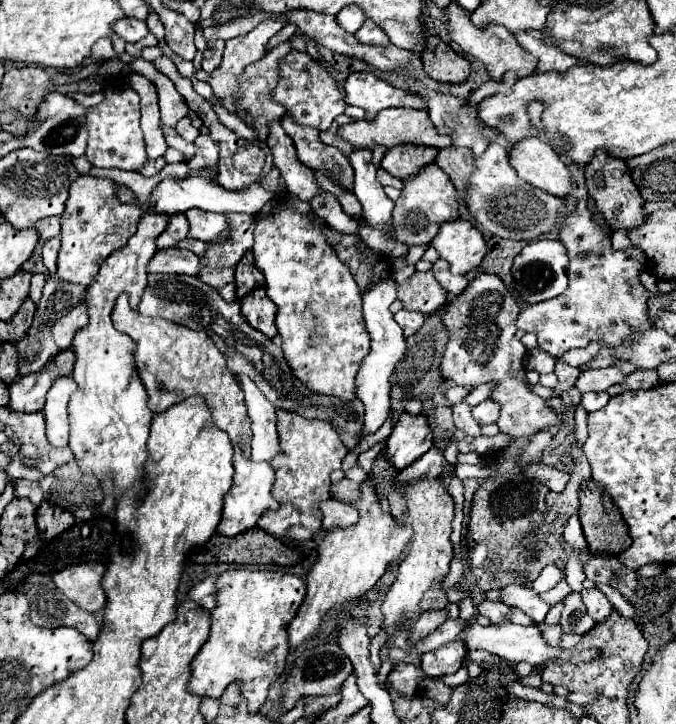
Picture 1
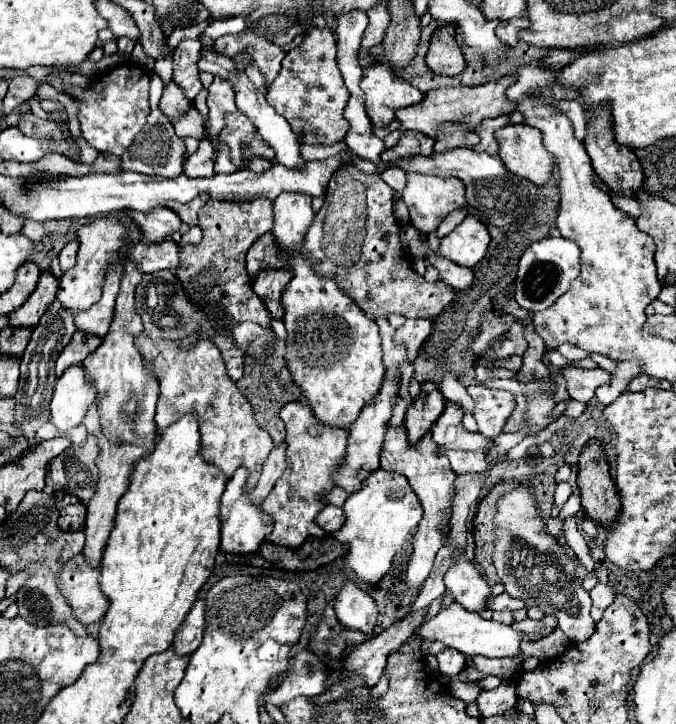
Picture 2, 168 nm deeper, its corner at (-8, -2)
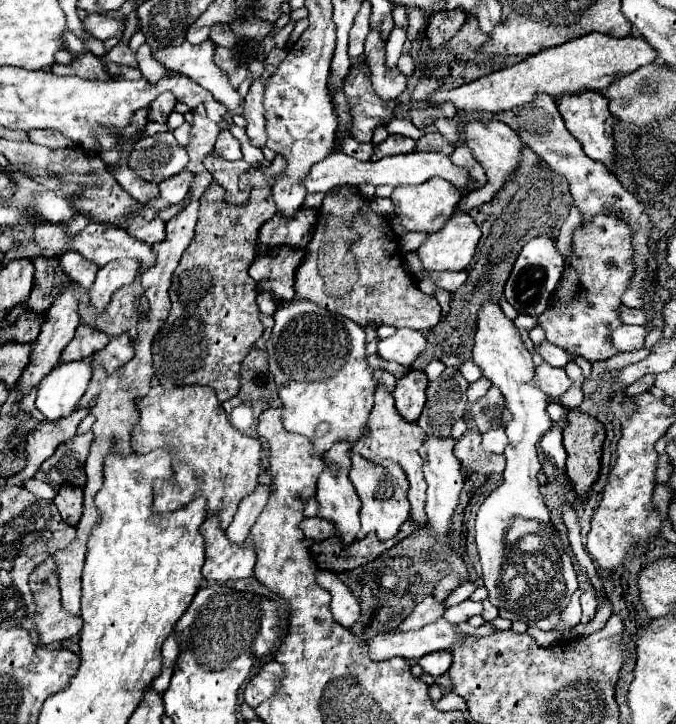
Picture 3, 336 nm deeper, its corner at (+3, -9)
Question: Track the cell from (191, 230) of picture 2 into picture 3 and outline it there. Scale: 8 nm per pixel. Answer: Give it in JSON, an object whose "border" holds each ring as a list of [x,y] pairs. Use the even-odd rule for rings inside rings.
{"border":[[[162,219],[130,221],[128,231],[130,231],[132,237],[136,237],[138,241],[144,241],[148,245],[154,245],[154,243],[160,243],[160,241],[166,239],[166,223]]]}

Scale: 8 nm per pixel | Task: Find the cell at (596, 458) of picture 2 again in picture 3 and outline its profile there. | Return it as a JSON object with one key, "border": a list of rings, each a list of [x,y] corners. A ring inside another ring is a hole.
{"border":[[[568,411],[568,425],[564,429],[564,447],[568,453],[566,467],[568,467],[568,477],[578,495],[586,495],[598,479],[602,443],[604,443],[604,425],[600,421],[592,419],[586,413],[580,413],[580,411]]]}

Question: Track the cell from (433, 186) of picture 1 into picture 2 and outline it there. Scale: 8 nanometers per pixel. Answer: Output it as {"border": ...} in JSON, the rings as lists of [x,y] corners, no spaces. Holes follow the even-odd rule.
{"border":[[[407,174],[407,186],[403,190],[403,202],[409,208],[409,216],[413,226],[419,232],[435,232],[443,218],[447,218],[453,210],[465,206],[465,186],[459,178],[441,178],[441,176],[425,176],[425,174]]]}

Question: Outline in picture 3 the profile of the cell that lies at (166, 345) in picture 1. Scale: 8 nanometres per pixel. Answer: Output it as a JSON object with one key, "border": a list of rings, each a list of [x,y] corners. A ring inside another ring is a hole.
{"border":[[[154,377],[150,383],[150,393],[146,397],[136,399],[136,407],[140,413],[138,423],[132,427],[132,449],[134,453],[150,453],[158,447],[164,447],[170,443],[172,453],[174,453],[174,479],[168,481],[156,481],[154,483],[154,513],[166,513],[166,511],[176,511],[190,503],[194,497],[204,495],[208,499],[208,515],[220,513],[220,523],[222,529],[226,529],[232,523],[232,517],[236,513],[236,507],[242,497],[246,497],[256,485],[258,485],[258,473],[260,473],[260,457],[262,457],[262,445],[258,439],[242,435],[226,417],[224,409],[220,407],[216,393],[208,385],[178,385],[174,389],[164,389]]]}

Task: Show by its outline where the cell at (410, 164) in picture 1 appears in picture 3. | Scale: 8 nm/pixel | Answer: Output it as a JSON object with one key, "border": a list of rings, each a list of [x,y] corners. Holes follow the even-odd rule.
{"border":[[[390,135],[386,141],[374,147],[372,161],[388,157],[388,155],[400,155],[400,153],[412,153],[416,149],[416,141],[402,137],[402,135]]]}

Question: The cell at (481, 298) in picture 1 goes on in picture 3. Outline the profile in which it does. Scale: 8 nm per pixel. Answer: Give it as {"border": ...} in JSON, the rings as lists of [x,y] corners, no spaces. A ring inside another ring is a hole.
{"border":[[[502,429],[488,431],[482,435],[482,449],[488,453],[504,453],[506,445],[508,445],[508,437]]]}

